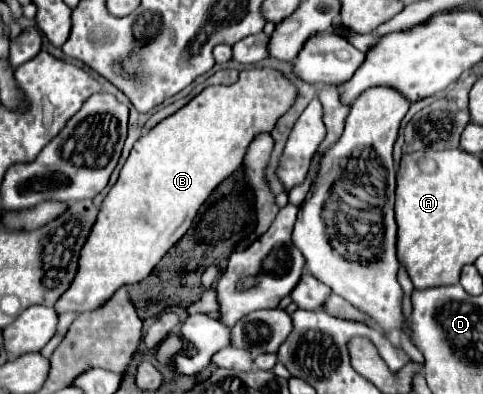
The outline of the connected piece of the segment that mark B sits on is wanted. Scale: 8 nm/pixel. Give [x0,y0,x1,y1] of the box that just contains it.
[55,67,297,313]

